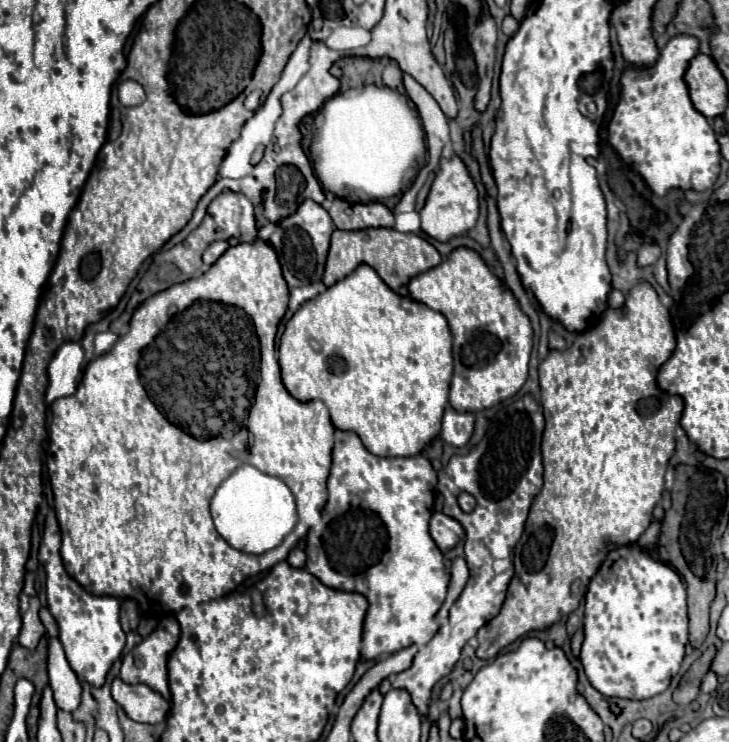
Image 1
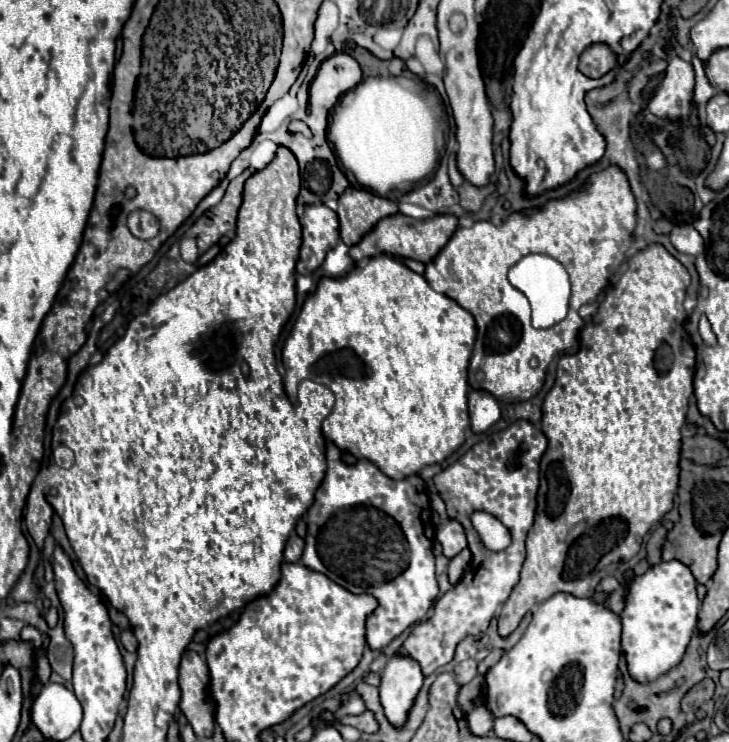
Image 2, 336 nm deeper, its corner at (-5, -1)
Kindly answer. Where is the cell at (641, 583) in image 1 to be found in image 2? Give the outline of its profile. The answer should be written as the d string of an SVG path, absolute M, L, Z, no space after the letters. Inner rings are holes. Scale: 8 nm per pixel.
M661 561L629 585L621 611L621 649L625 653L627 671L635 683L651 683L683 661L701 605L695 585L691 571L681 561Z

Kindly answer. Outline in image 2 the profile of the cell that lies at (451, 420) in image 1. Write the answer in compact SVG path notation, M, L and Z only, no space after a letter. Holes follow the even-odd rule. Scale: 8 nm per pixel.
M471 391L469 393L469 417L471 417L471 431L483 433L499 419L499 403L487 391Z

